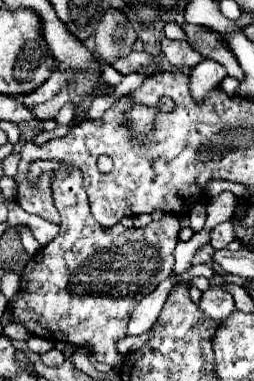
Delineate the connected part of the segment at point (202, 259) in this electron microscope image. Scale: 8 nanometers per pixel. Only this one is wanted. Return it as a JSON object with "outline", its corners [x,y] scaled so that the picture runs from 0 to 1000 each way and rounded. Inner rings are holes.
{"outline":[[[827,638],[795,643],[780,659],[772,659],[772,669],[764,669],[764,680],[756,680],[756,696],[780,696],[780,690],[811,690],[811,696],[827,696],[827,701],[843,701],[843,711],[850,717],[874,717],[874,706],[850,696],[850,690],[835,690],[835,648],[827,648]]]}

